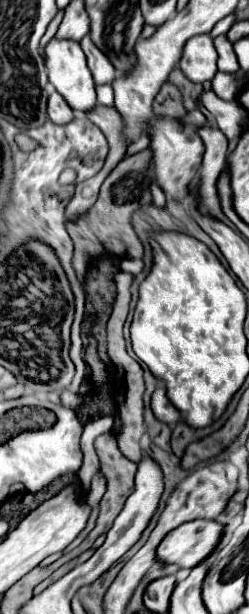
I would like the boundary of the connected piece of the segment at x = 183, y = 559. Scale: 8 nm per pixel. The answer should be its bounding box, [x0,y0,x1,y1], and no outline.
[157,521,223,567]

